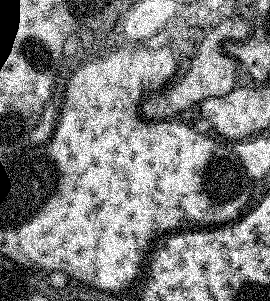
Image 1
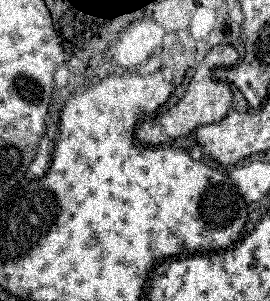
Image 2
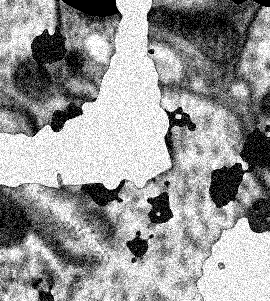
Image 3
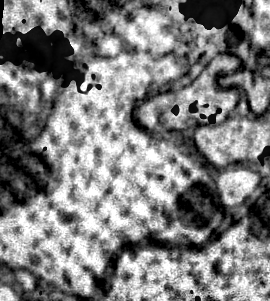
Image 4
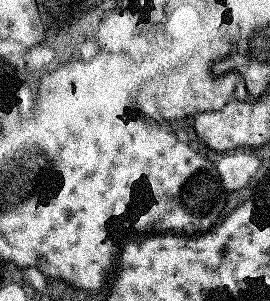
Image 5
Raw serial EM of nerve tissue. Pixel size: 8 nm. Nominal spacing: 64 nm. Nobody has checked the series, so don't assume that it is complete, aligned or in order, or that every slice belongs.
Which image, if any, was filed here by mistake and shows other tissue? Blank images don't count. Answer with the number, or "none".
none

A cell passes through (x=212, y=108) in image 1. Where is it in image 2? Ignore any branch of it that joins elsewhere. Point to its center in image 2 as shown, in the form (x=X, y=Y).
(x=238, y=136)

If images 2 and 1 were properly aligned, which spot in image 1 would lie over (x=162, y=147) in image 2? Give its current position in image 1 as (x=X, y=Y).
(x=167, y=120)

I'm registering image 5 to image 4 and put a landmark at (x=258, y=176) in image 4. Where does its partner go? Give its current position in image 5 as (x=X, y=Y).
(x=260, y=159)

